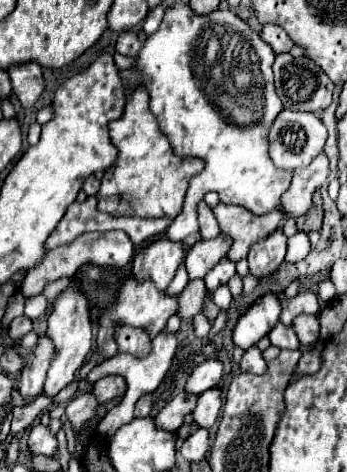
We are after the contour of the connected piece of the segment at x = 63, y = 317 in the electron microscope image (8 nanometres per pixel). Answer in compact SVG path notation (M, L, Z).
M74 282L64 292L60 292L58 298L54 300L54 310L48 318L46 336L54 344L54 354L48 368L44 394L52 398L76 378L76 372L82 368L82 364L86 362L92 350L92 324L90 324L90 314L88 314L88 300Z

